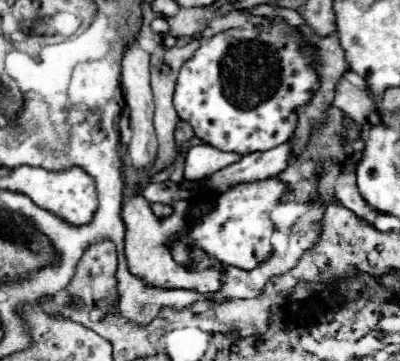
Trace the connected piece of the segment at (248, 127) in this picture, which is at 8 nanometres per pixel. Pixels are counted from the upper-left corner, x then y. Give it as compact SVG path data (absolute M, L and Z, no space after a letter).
M274 16L270 22L260 26L218 32L212 38L202 40L194 56L180 68L174 108L182 120L190 122L196 138L222 152L236 152L244 156L258 150L270 150L292 138L298 126L298 110L308 106L314 92L320 88L316 54L318 48L306 42L300 32L286 24L280 16Z

